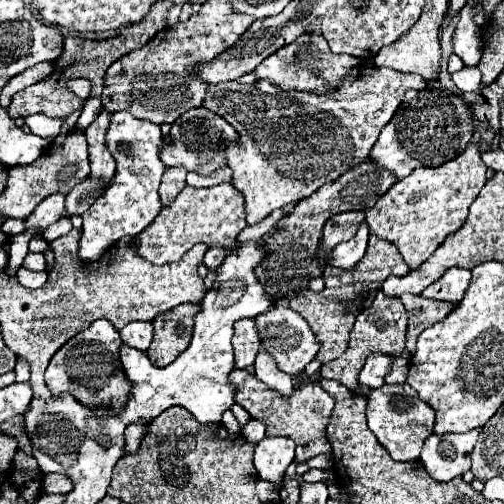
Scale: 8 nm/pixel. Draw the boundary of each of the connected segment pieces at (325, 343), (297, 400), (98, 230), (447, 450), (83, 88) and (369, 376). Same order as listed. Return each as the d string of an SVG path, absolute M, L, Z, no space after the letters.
M369 236L369 246L367 246L367 252L365 256L357 262L357 266L353 268L333 268L333 266L325 266L325 272L323 272L323 280L325 280L325 288L323 292L307 292L307 294L299 294L295 298L291 298L289 306L299 312L309 328L313 330L317 342L319 342L319 352L315 356L315 360L319 362L331 362L335 358L339 358L345 348L347 348L347 342L349 342L349 330L355 322L355 314L349 314L345 312L343 304L341 302L347 302L347 300L355 300L359 294L363 292L371 292L371 290L379 290L381 284L385 282L387 276L405 276L409 272L409 266L405 264L405 260L401 258L397 246L393 246L391 242L379 238L379 236Z
M247 368L233 370L233 374L229 374L229 380L235 386L235 402L239 406L243 406L251 414L251 418L263 420L267 424L267 432L265 432L267 436L287 436L287 438L295 440L295 444L297 444L295 462L307 462L309 458L331 450L331 446L325 438L325 428L329 422L329 414L335 406L335 400L321 386L317 386L315 382L305 382L305 384L299 384L289 398L285 398L285 396L277 394L275 390L267 388Z
M113 112L111 122L105 134L107 148L115 158L117 170L107 192L97 198L95 206L89 208L83 218L81 240L79 240L79 258L93 262L99 260L119 238L137 236L145 230L161 210L159 200L159 182L165 172L165 164L159 158L161 152L161 128L147 120L137 120L129 112Z
M471 430L465 434L431 434L425 444L423 444L423 452L421 452L421 462L425 466L425 470L429 472L429 476L437 482L449 482L455 476L463 476L469 466L471 466L471 450L477 442L479 430Z
M75 78L75 80L71 80L67 86L69 86L69 90L75 92L79 98L83 98L83 100L89 98L89 90L91 90L91 82L89 82L89 80L85 80L85 78Z
M369 354L361 374L359 374L359 386L367 386L367 388L379 388L385 380L383 376L389 372L393 358L385 356L385 354Z

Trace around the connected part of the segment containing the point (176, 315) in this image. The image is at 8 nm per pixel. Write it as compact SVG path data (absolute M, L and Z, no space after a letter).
M181 304L169 312L157 314L157 318L151 320L155 336L147 350L147 356L153 366L165 368L189 346L193 332L193 316L199 310L197 306L199 304Z

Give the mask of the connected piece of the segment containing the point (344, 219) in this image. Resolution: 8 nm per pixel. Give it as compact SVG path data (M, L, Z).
M341 212L333 218L329 218L329 222L325 222L323 238L321 238L321 252L327 262L329 262L331 252L337 244L353 238L353 234L357 232L363 218L365 218L363 212Z

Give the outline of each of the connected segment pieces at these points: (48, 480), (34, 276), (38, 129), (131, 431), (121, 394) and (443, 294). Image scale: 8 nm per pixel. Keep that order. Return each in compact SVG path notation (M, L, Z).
M45 474L43 476L43 494L67 494L73 488L71 480L61 474Z
M19 268L17 270L17 280L25 286L25 288L41 288L47 280L47 272L33 272L27 268Z
M31 114L25 118L25 124L29 126L29 130L41 138L49 138L53 140L59 130L61 130L61 120L59 118L49 118L45 114Z
M135 422L133 426L129 426L129 428L125 430L125 454L139 450L147 426L149 426L147 422Z
M107 320L93 322L87 330L73 336L69 342L65 342L65 346L61 346L55 352L55 356L49 362L49 368L45 370L47 388L57 398L63 394L71 394L83 406L89 408L103 408L111 412L121 410L121 406L125 406L125 402L129 400L131 390L131 382L125 376L119 360L121 344L123 340L119 338L119 332L111 322Z
M449 268L437 282L429 284L421 294L431 300L445 300L459 304L471 282L471 272L465 268Z

